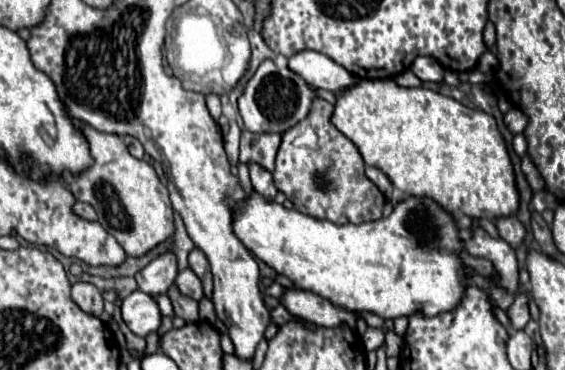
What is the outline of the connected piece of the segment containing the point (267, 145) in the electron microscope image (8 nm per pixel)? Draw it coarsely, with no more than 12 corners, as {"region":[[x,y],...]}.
{"region":[[242,131],[240,161],[272,171],[280,133]]}

